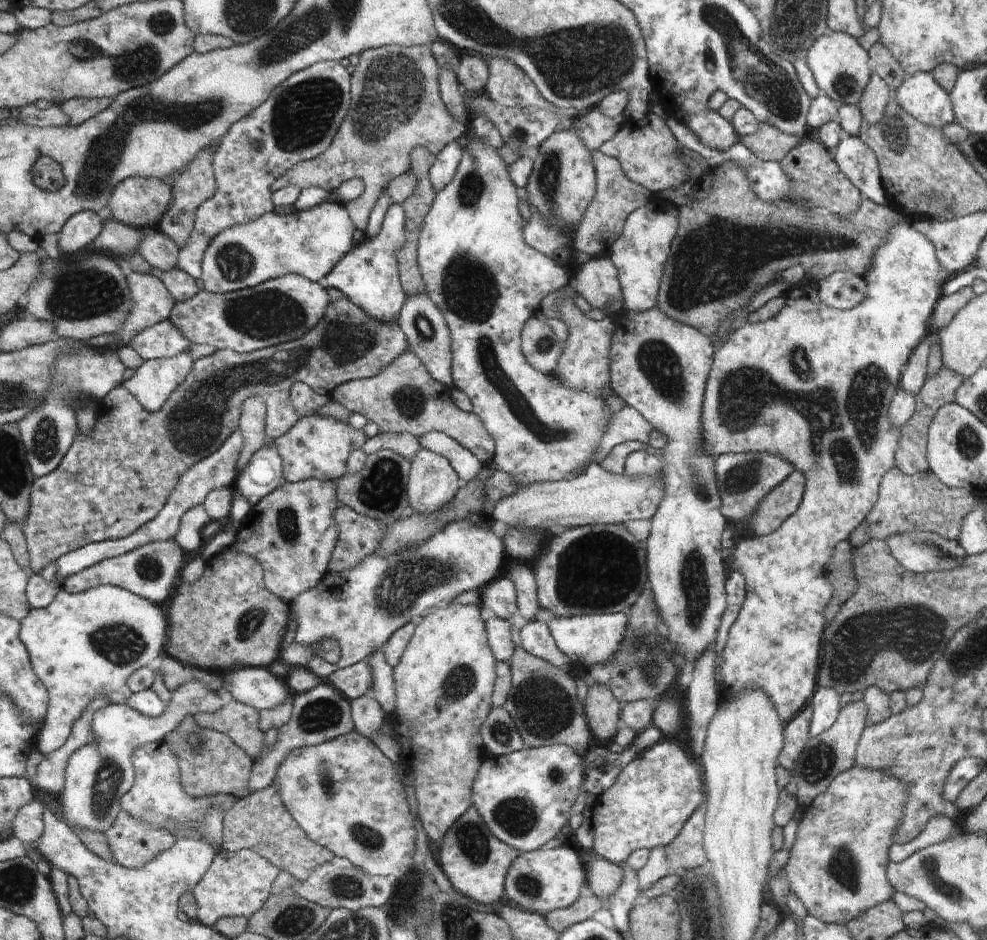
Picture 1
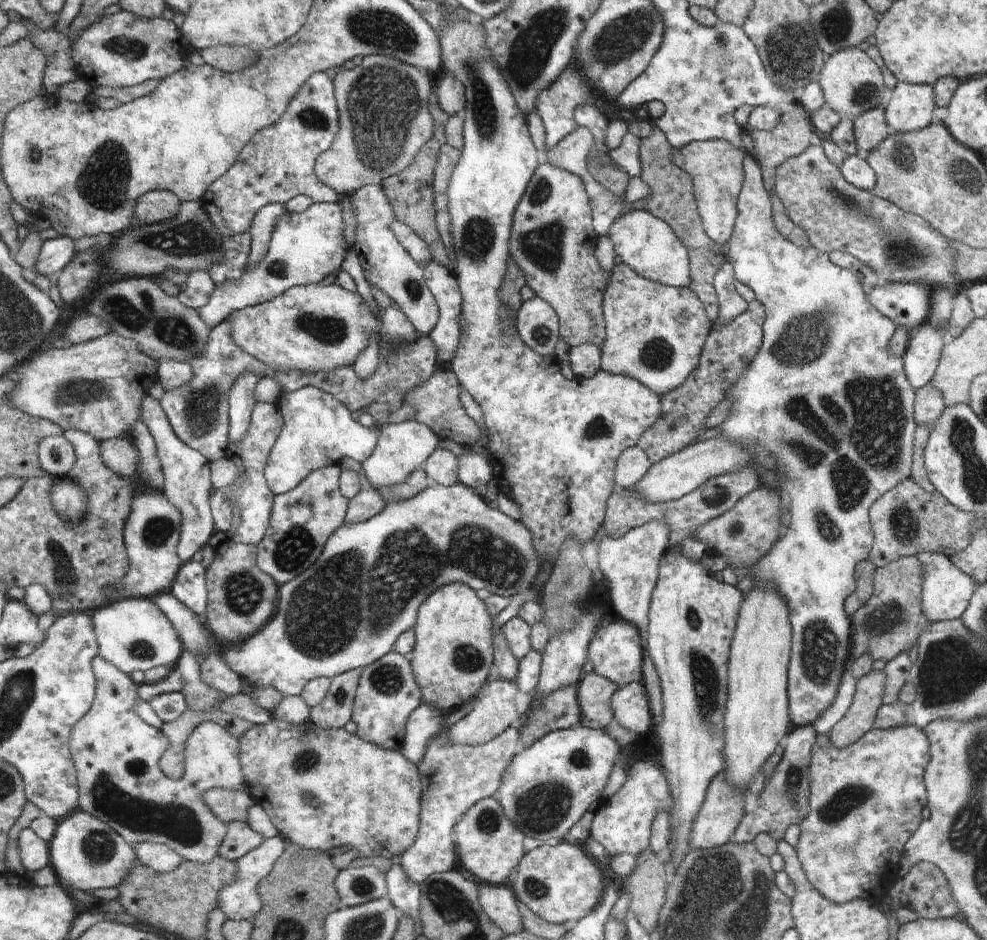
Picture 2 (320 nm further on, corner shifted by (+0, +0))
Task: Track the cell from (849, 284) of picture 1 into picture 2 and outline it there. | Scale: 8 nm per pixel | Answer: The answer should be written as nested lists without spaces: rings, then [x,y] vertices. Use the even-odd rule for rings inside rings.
[[[893,282],[867,290],[868,300],[897,327],[917,328],[931,314],[932,286],[921,282]]]

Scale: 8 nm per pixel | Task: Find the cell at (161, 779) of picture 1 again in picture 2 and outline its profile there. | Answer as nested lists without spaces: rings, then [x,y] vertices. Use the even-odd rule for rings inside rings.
[[[100,655],[93,658],[92,668],[96,675],[95,697],[90,710],[72,727],[69,740],[71,757],[77,770],[78,809],[107,824],[132,846],[146,841],[162,843],[183,856],[186,861],[197,863],[207,863],[222,855],[227,823],[223,823],[209,809],[202,795],[207,790],[217,788],[248,789],[239,766],[239,740],[212,721],[200,723],[185,742],[182,778],[168,778],[159,767],[159,760],[168,748],[169,740],[161,730],[146,724],[136,714],[135,706],[139,702],[137,684]]]

